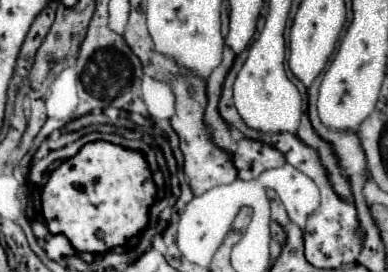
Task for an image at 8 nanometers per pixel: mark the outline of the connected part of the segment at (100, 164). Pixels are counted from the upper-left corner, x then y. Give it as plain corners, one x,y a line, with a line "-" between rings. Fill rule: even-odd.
107,141
87,143
71,159
65,159
49,177
41,191
41,209
45,223
51,233
61,233
69,239
75,251
87,253
107,253
109,249
123,245
129,237
137,235
147,225
149,207
155,201
157,187
153,183
151,171
145,157
139,151
131,151

